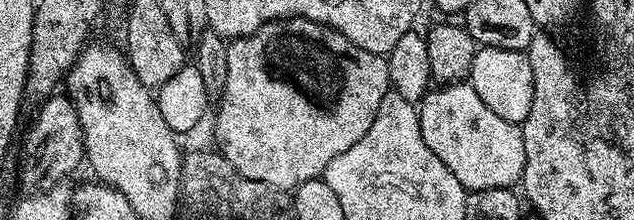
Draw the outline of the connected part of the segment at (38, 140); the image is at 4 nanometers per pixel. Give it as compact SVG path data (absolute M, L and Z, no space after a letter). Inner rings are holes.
M56 94L50 97L47 101L38 105L35 116L35 121L31 124L31 129L27 132L27 141L23 144L23 184L27 190L35 192L48 192L55 185L64 183L70 172L75 172L79 168L79 163L82 165L85 160L83 151L83 127L77 118L77 110L74 104L66 95Z

